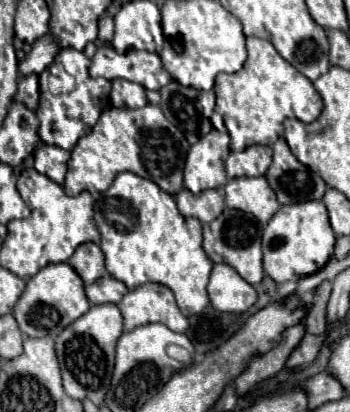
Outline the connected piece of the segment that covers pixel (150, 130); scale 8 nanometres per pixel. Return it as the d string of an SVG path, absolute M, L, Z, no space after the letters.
M148 103L142 109L108 107L100 115L98 123L90 129L90 133L80 137L72 149L64 191L68 195L78 195L82 191L106 191L116 173L130 171L154 181L166 193L176 195L180 189L184 189L182 171L188 149L190 145L184 133L180 133L164 117L164 113L160 113L158 105Z

